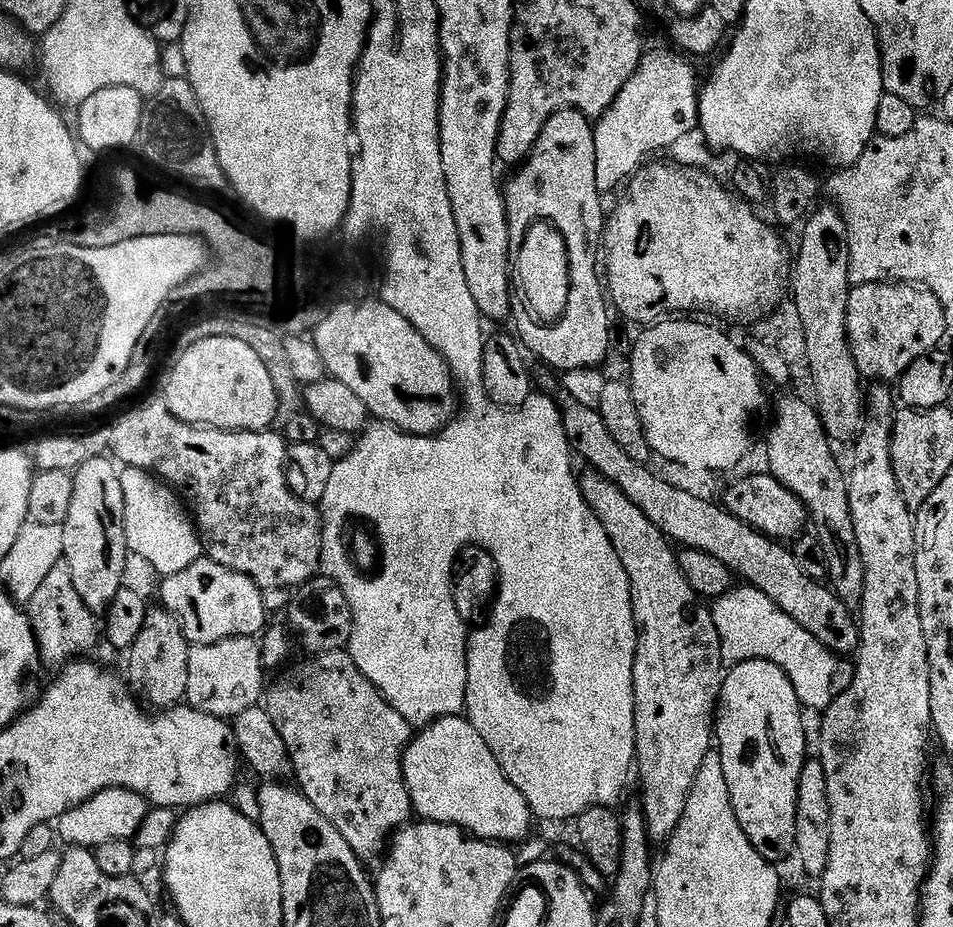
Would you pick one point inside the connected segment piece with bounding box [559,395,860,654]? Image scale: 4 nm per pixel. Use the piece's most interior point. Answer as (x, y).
(766, 564)

